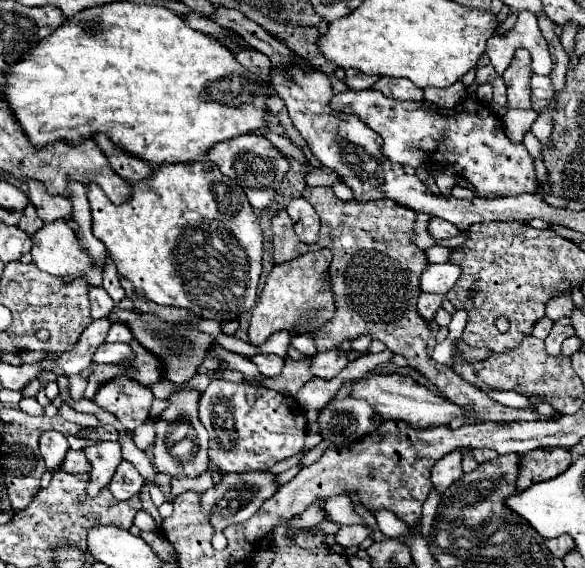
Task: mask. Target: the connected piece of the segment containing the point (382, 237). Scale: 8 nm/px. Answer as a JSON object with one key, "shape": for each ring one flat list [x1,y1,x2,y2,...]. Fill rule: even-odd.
{"shape":[[306,187,304,199,318,211,322,227,320,239,316,245,306,245,298,241,292,219,286,211,278,211,272,219,274,231,274,263,280,265,284,261,292,261,310,249,328,247,334,253,330,263,330,287,332,297,336,301,334,317,320,327,320,331,312,331,314,343,318,351,328,351,340,347,342,341,358,339,360,335,370,335,386,343,392,353,404,355,416,371,424,373,448,399,468,409,472,415,478,415,484,421,536,421,536,413,532,409,512,409,496,403,478,387,464,383,450,367,438,365,426,353,426,343,432,335,428,321,418,313,416,301,420,295,420,275,428,267,426,251,414,245,414,225,418,213,392,203,390,199,376,201,340,201,332,187]]}

